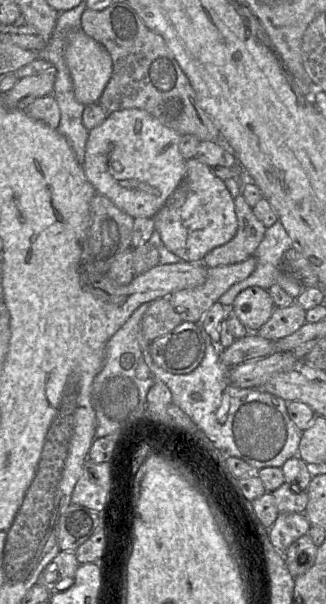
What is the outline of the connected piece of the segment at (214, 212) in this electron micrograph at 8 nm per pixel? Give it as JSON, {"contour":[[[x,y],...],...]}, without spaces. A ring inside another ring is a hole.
{"contour":[[[196,157],[186,160],[182,180],[152,218],[165,247],[190,263],[202,262],[209,251],[229,242],[237,231],[234,198],[224,181]]]}

